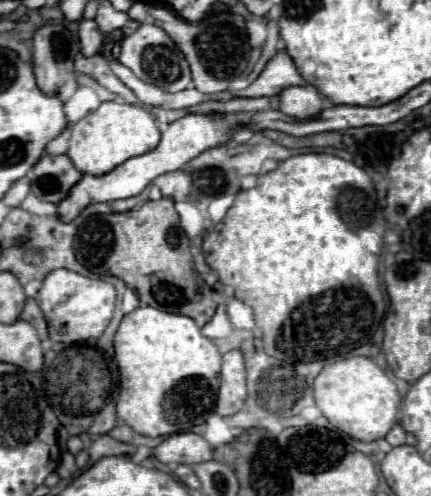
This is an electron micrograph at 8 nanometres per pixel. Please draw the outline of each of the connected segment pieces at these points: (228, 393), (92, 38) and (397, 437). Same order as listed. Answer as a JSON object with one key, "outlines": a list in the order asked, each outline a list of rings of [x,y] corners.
{"outlines":[[[[228,351],[224,355],[220,371],[220,393],[218,393],[218,415],[234,415],[246,401],[246,371],[244,357],[240,351]]],[[[82,19],[82,21],[80,21],[78,35],[80,35],[82,53],[84,53],[86,57],[100,53],[100,49],[106,45],[106,37],[102,35],[102,31],[100,31],[100,27],[98,27],[98,23],[96,23],[94,19],[90,19],[90,21]]],[[[396,425],[396,427],[392,427],[392,431],[386,435],[386,441],[392,445],[392,447],[398,447],[398,445],[404,445],[404,439],[406,439],[406,431],[400,427],[400,425]]]]}

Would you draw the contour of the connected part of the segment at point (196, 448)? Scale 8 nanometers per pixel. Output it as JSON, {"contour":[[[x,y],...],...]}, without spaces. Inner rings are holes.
{"contour":[[[176,433],[154,449],[154,457],[162,463],[194,465],[214,459],[214,447],[196,433]]]}

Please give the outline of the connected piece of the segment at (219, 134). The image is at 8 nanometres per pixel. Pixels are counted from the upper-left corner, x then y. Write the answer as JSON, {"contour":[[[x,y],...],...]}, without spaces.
{"contour":[[[188,113],[180,119],[176,119],[174,123],[168,125],[168,129],[162,133],[162,139],[158,143],[158,147],[154,151],[148,151],[146,155],[138,155],[128,159],[126,163],[118,165],[114,171],[94,177],[94,175],[84,175],[82,181],[70,191],[68,199],[64,199],[58,205],[58,215],[64,221],[74,219],[82,209],[86,209],[90,203],[98,203],[98,201],[116,201],[116,199],[128,199],[134,197],[138,193],[142,193],[156,177],[170,173],[170,171],[178,171],[182,169],[188,161],[192,161],[194,157],[198,157],[200,153],[214,149],[214,147],[222,147],[228,141],[234,139],[234,135],[244,127],[242,121],[230,119],[228,115],[222,113]]]}

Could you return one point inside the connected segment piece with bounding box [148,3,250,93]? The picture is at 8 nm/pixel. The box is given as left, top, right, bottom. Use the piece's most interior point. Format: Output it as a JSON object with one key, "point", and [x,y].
{"point":[217,48]}

